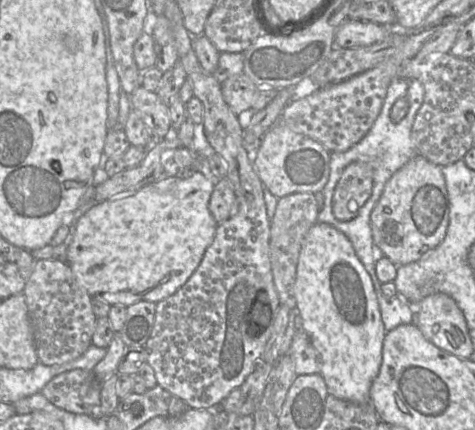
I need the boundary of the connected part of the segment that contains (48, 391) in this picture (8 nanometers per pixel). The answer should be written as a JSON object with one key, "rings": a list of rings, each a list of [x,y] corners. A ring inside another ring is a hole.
{"rings":[[[74,369],[52,378],[40,393],[61,409],[75,414],[87,414],[87,411],[90,411],[92,407],[100,405],[103,381],[99,380],[92,370]]]}

